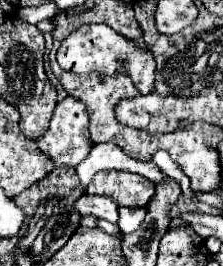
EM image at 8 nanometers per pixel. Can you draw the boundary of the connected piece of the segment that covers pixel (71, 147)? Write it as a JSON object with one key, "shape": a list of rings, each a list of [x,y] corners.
{"shape":[[[65,97],[63,101],[57,103],[55,107],[55,113],[53,113],[53,119],[51,119],[51,125],[49,129],[45,131],[43,137],[37,139],[37,147],[41,153],[45,153],[55,169],[61,169],[61,167],[77,167],[85,157],[87,153],[91,151],[93,143],[89,139],[89,131],[87,131],[87,123],[89,123],[89,115],[85,111],[85,105],[73,97]]]}

